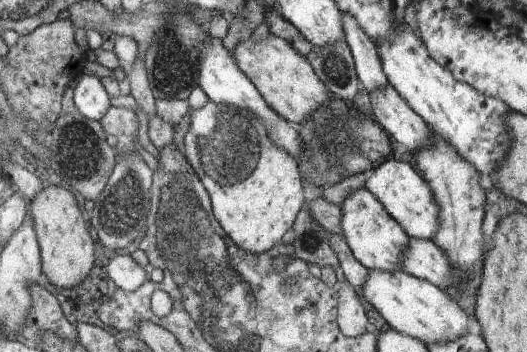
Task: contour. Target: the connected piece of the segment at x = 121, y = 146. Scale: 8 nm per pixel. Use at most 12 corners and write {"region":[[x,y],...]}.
{"region":[[110,106],[100,123],[118,154],[138,152],[136,112]]}

